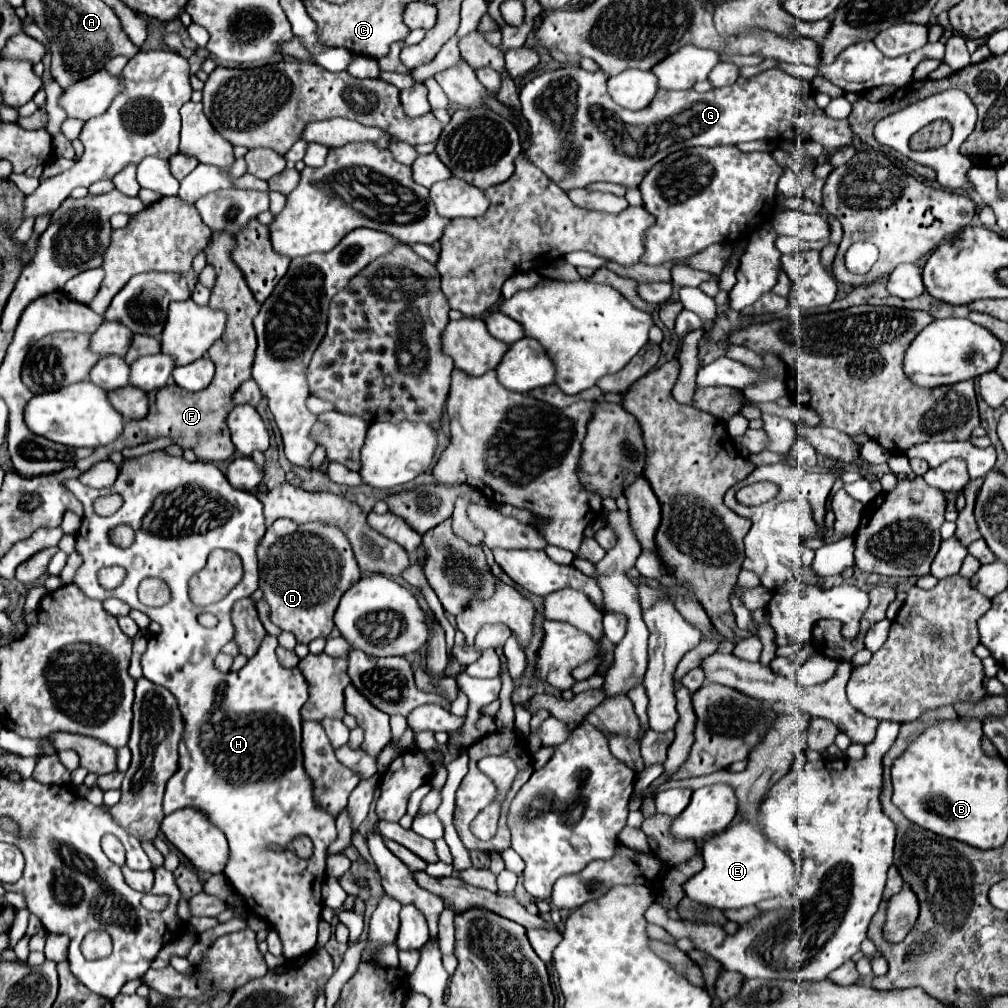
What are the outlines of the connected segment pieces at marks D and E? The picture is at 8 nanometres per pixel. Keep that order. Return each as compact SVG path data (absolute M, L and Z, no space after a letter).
M278 519L260 539L256 553L260 589L270 605L270 621L284 631L292 631L298 643L308 645L316 637L328 637L342 593L362 577L342 529L322 521L300 525L292 519Z
M746 819L732 823L702 847L704 869L684 883L684 893L706 907L750 907L758 901L790 893L802 871L802 863L780 851L766 835Z

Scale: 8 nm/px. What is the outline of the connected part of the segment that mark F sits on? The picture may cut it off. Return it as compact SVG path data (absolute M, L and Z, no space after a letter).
M214 233L206 247L208 263L214 265L214 269L218 269L210 305L224 309L228 315L224 335L220 337L220 341L216 341L216 345L212 345L212 349L208 350L210 359L216 365L216 375L212 383L200 393L188 393L176 383L166 385L164 389L156 393L156 401L152 403L148 417L140 421L128 421L124 427L124 433L120 435L120 441L114 441L112 445L106 445L104 449L96 449L92 457L86 457L84 461L80 461L78 469L88 471L96 463L108 461L110 453L114 451L136 447L136 445L142 445L142 443L148 443L160 437L172 439L182 449L192 449L200 461L226 461L232 457L234 445L230 441L230 429L226 425L226 417L234 409L232 395L244 381L252 377L252 361L254 361L254 351L256 351L256 335L254 335L252 317L256 317L260 311L260 303L254 299L252 291L248 289L244 273L232 261L230 253L234 247L236 247L236 239L224 237L224 233Z

